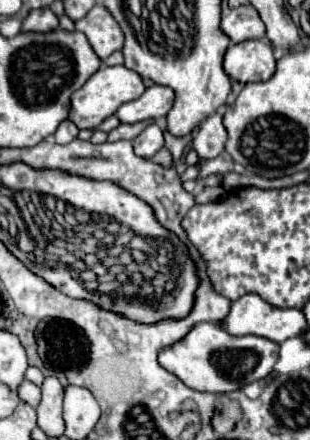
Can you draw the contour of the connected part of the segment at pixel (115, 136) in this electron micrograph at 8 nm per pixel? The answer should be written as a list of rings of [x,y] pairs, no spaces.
[[[137,122],[137,124],[119,124],[109,132],[107,142],[117,142],[117,140],[133,140],[147,124],[151,122]]]

